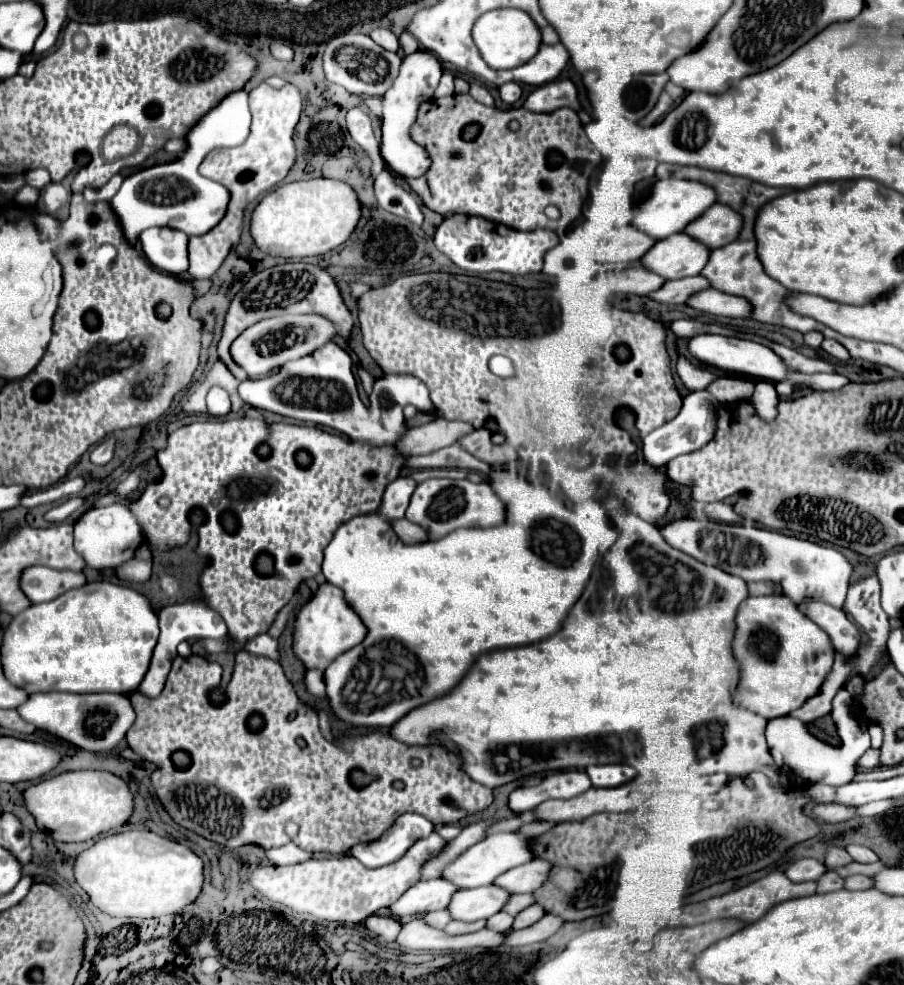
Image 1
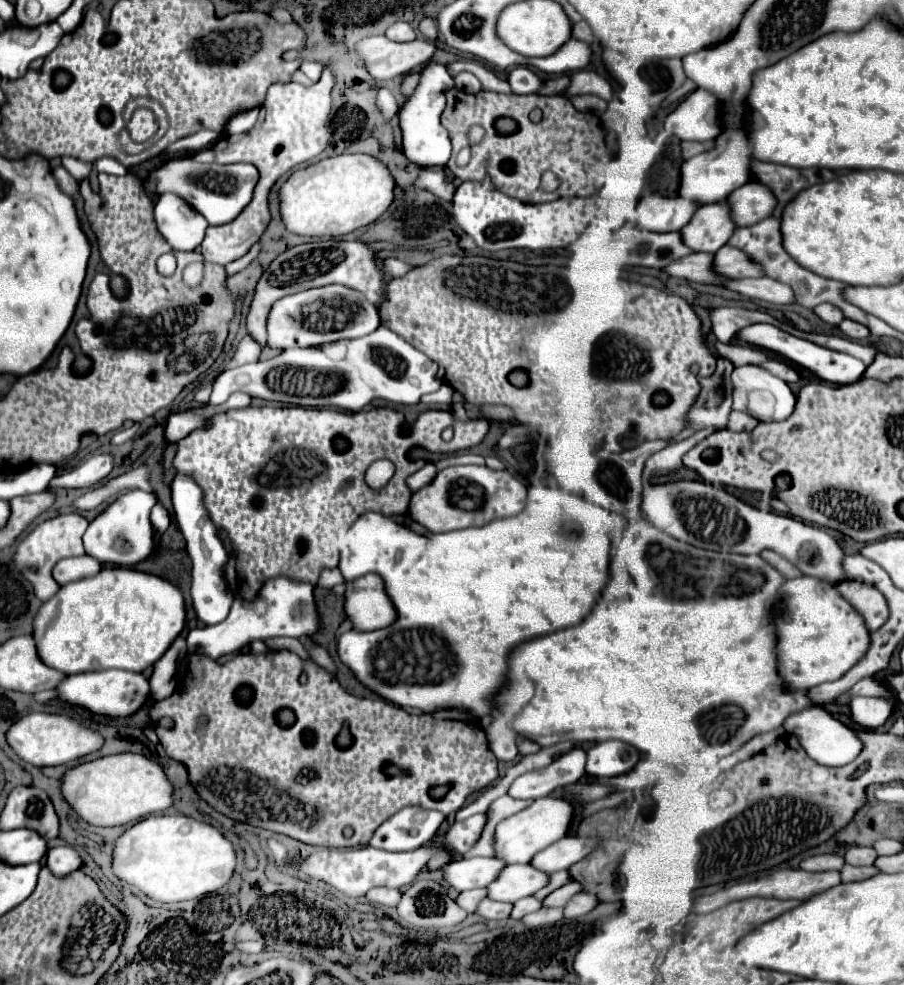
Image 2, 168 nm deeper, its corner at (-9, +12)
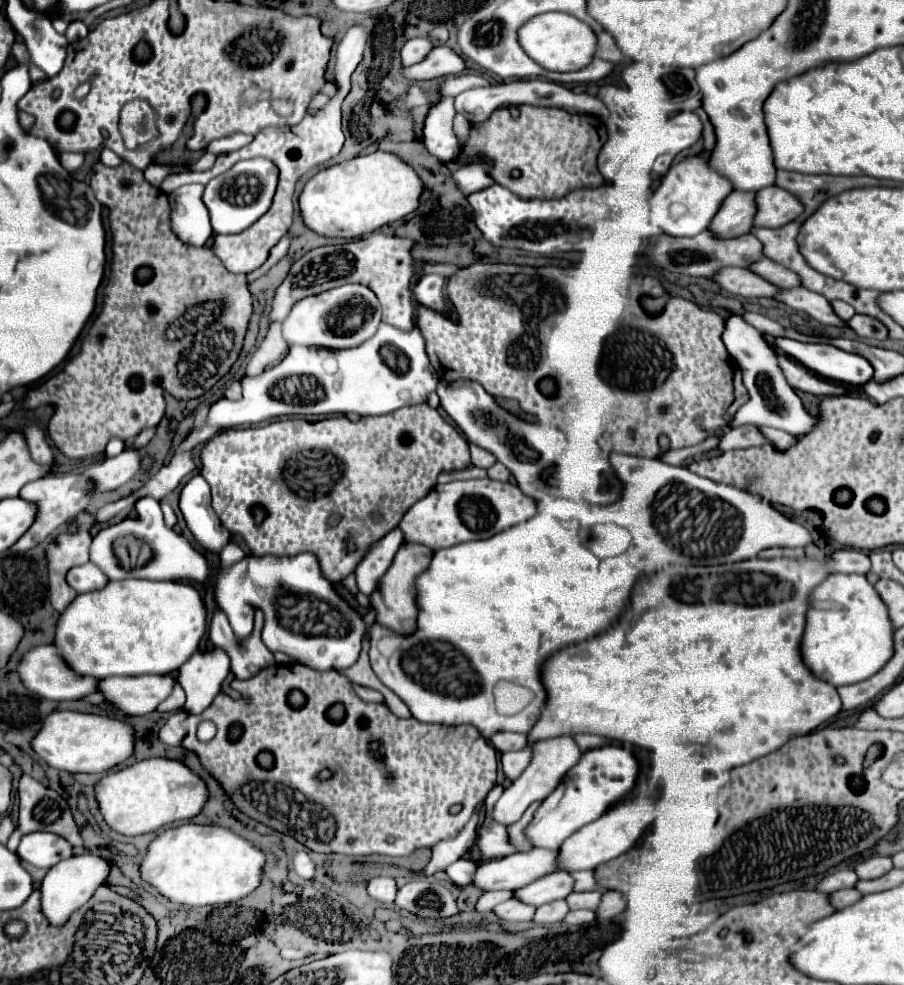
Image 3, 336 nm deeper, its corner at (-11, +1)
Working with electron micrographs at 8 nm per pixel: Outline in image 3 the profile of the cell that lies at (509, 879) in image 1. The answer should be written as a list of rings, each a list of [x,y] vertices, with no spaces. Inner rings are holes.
[[[649,798],[643,800],[629,800],[623,802],[611,810],[607,810],[599,820],[591,822],[591,826],[585,826],[583,830],[575,832],[563,846],[559,848],[557,868],[561,872],[577,872],[577,870],[593,870],[595,866],[609,862],[621,854],[625,854],[641,836],[647,824],[651,824],[655,818],[655,804]]]

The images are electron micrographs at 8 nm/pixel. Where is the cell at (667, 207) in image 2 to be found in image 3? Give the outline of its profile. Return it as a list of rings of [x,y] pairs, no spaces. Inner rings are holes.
[[[691,156],[671,166],[663,176],[661,186],[651,198],[651,224],[671,236],[695,236],[707,230],[711,218],[729,192],[731,184],[707,166],[705,156]]]

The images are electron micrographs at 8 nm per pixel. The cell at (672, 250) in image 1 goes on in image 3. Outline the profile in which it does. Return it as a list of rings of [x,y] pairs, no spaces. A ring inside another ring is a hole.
[[[731,192],[725,200],[719,212],[713,216],[709,230],[719,240],[739,238],[747,234],[753,228],[753,216],[755,216],[755,194],[747,192]]]

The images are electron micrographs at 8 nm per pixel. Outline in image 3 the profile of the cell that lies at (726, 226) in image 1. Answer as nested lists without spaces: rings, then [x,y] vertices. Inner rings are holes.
[[[767,186],[755,194],[757,214],[753,218],[753,226],[757,228],[779,228],[791,220],[795,220],[803,206],[801,202],[779,186]]]

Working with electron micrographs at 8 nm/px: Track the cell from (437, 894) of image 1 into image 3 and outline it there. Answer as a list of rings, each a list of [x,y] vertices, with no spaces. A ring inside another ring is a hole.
[[[529,850],[523,854],[511,854],[499,860],[489,860],[479,864],[473,886],[489,890],[517,890],[527,886],[535,878],[541,878],[555,870],[557,852],[551,850]]]

